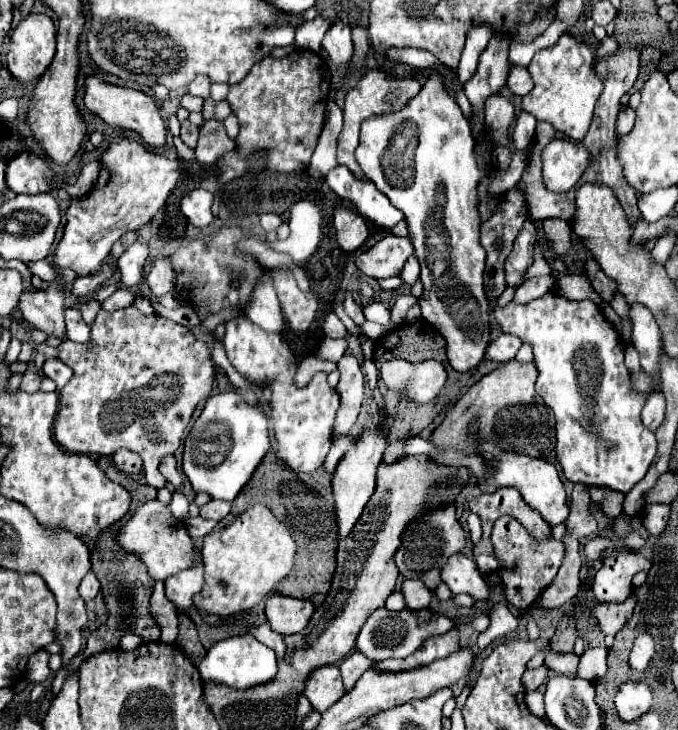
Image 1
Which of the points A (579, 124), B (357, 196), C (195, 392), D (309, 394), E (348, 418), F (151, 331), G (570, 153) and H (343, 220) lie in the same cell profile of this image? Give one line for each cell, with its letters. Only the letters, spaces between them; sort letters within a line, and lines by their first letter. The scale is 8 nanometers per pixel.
A
B
C F
D
E
G
H

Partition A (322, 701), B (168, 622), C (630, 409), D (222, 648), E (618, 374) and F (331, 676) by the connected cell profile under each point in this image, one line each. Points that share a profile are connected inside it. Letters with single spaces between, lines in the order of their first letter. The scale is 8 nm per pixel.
A F
B
C E
D

